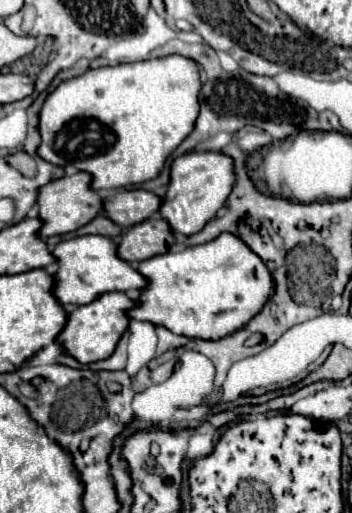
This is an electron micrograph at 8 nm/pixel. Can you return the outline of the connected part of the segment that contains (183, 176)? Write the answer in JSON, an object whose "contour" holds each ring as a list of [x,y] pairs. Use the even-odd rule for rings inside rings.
{"contour":[[[215,151],[205,153],[185,153],[171,163],[167,193],[161,197],[159,213],[169,223],[173,233],[193,235],[203,229],[203,225],[215,217],[215,213],[225,205],[231,193],[235,175],[231,157]]]}

